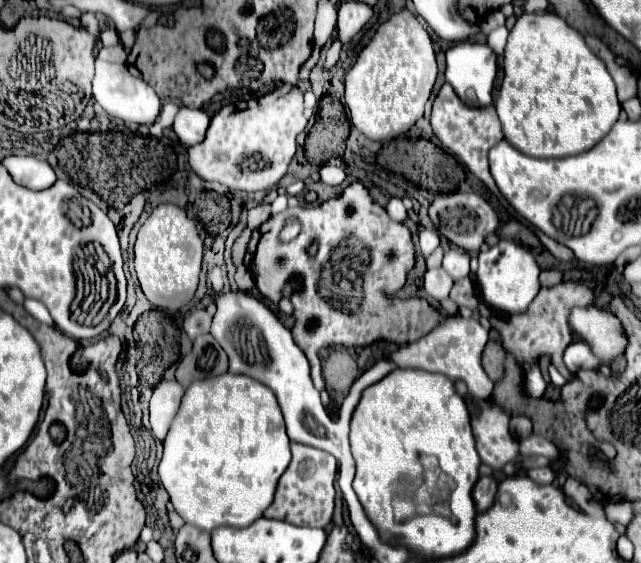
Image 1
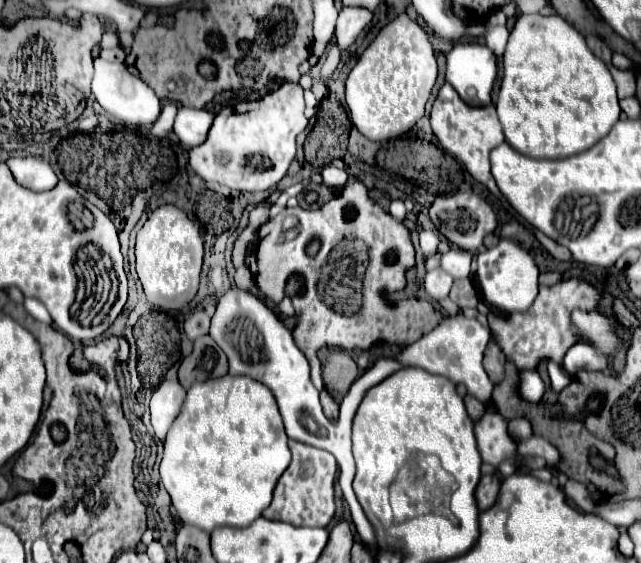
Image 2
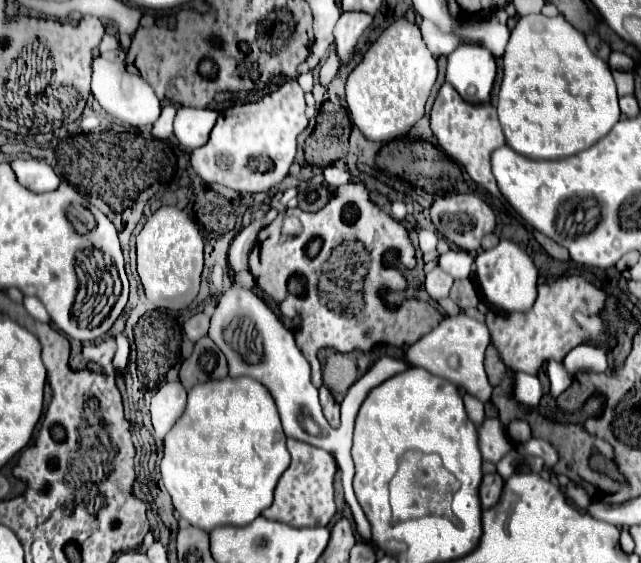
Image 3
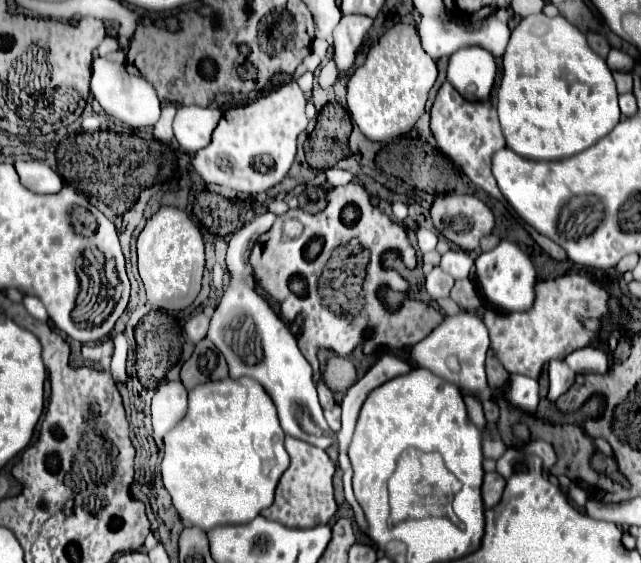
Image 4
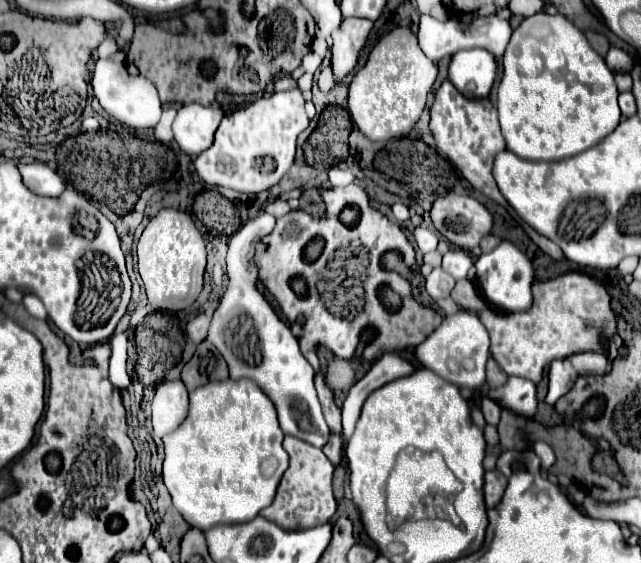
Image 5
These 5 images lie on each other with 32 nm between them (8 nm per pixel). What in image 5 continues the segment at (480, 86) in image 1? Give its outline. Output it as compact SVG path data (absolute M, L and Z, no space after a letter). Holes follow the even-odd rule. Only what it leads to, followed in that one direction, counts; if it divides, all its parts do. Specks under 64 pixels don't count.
M460 50L452 56L448 80L468 98L486 98L496 78L496 62L488 50Z

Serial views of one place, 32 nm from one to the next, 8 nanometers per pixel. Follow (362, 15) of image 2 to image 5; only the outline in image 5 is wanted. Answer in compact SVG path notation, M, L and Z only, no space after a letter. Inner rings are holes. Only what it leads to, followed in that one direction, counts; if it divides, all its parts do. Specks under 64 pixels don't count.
M348 18L342 20L340 28L332 32L332 74L336 84L340 84L358 64L360 50L364 48L368 34L372 30L370 20Z

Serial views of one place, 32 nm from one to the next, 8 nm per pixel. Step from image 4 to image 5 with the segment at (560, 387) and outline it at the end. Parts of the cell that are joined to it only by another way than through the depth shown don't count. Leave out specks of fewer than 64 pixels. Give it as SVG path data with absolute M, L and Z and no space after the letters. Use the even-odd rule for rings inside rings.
M556 360L550 364L550 372L548 372L550 384L548 384L548 396L546 396L546 404L554 406L558 398L562 398L564 394L570 392L570 388L574 386L578 372L572 370L572 362L568 360Z

